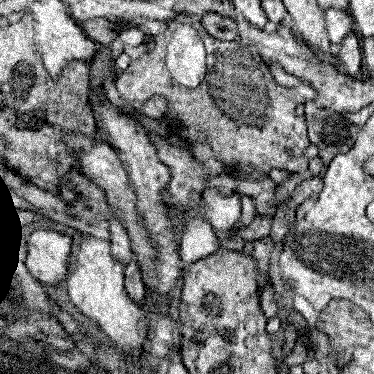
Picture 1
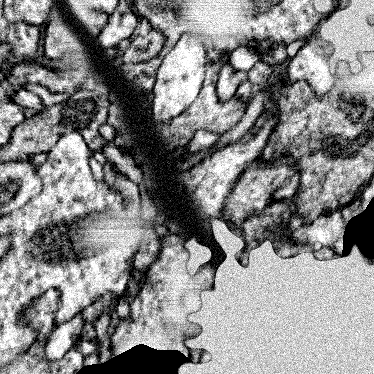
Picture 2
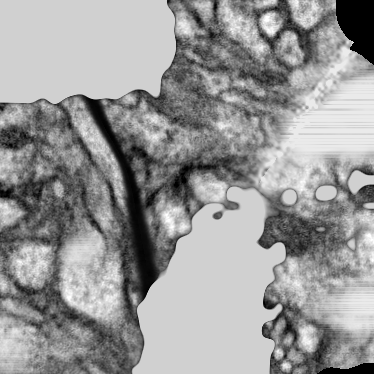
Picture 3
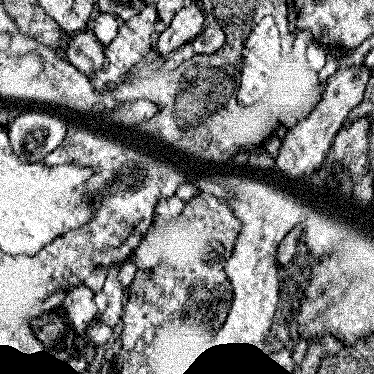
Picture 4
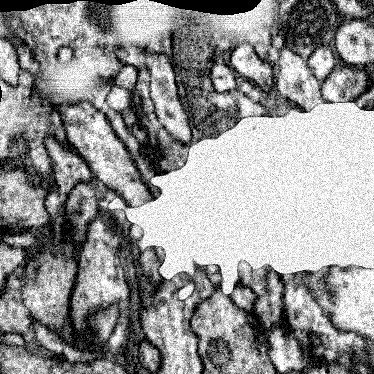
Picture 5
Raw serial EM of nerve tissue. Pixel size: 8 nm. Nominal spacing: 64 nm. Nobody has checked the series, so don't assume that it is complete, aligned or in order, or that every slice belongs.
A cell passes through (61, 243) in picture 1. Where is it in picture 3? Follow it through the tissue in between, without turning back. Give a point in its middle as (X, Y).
(32, 263)

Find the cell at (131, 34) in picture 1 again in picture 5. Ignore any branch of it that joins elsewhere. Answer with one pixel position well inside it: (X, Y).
(119, 98)

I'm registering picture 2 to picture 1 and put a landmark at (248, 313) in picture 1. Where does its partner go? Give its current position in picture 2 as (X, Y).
(150, 300)

